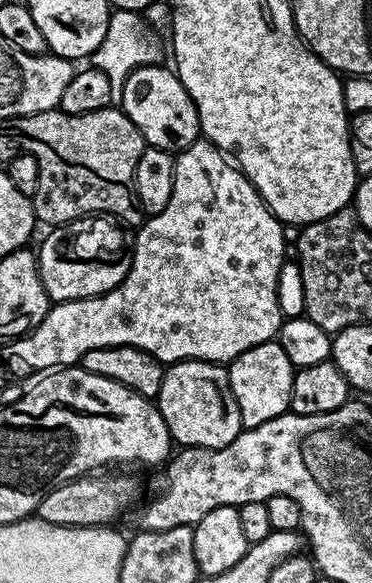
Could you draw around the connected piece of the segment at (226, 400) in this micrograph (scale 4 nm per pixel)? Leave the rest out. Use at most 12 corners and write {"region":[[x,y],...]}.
{"region":[[173,362],[154,399],[177,447],[240,435],[227,369]]}

